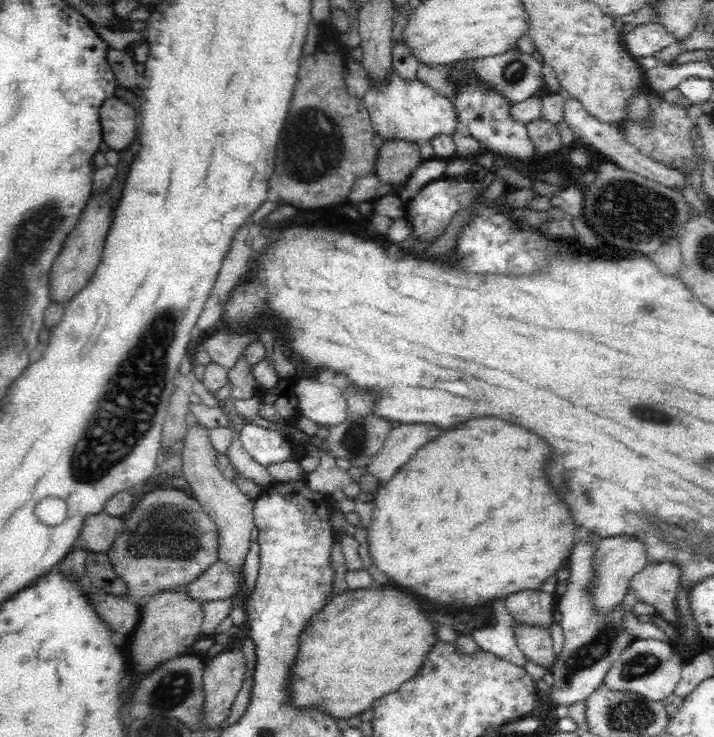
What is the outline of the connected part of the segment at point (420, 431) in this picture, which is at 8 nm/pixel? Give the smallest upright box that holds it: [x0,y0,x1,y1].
[367,423,440,483]

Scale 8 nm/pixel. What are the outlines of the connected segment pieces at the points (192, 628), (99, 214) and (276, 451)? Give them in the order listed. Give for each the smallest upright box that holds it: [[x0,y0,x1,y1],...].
[[128,585,204,675],[49,191,115,304],[240,424,297,466]]

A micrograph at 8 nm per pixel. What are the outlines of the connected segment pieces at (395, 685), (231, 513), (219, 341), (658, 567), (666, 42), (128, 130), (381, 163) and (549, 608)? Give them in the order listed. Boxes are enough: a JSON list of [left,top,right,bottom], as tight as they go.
[[286,585,438,720],[182,424,254,590],[202,330,258,370],[629,562,681,626],[622,23,676,58],[99,97,138,150],[374,141,423,189],[504,589,557,629]]

